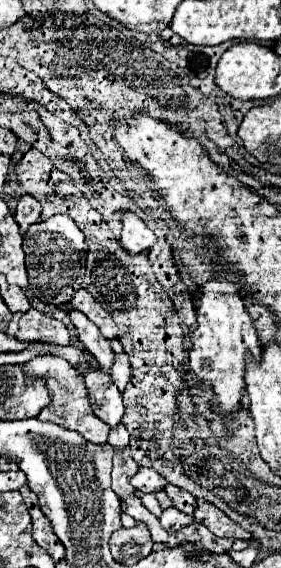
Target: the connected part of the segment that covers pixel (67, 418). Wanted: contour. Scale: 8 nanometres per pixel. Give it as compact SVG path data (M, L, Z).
M44 355L44 357L34 357L24 367L26 367L28 375L46 375L46 379L50 379L52 403L50 403L50 407L46 407L46 411L42 411L38 415L38 419L52 421L52 423L62 425L62 427L66 427L70 431L76 431L84 439L88 439L90 443L106 443L110 427L106 427L106 423L102 423L100 419L96 419L96 415L92 413L92 405L90 405L90 397L88 397L84 379L82 379L82 375L68 361L64 361L62 357Z

